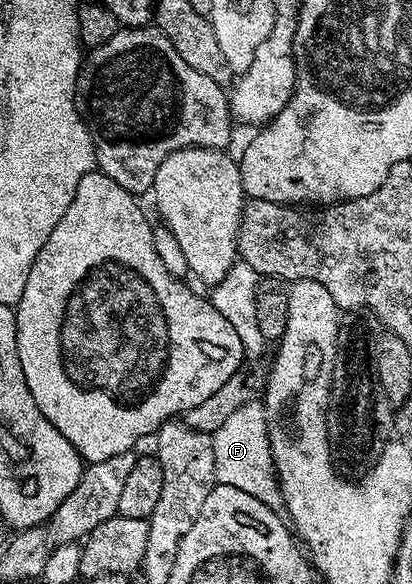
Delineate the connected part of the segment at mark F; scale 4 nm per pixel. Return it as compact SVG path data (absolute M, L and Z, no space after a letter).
M264 403L241 404L239 410L235 410L231 418L227 418L227 422L223 422L223 426L219 426L219 430L212 433L212 438L215 454L213 475L216 483L235 486L235 490L243 490L243 494L251 494L251 498L259 498L263 506L267 506L272 512L280 513L283 508L281 486L277 482L277 471L273 465Z

